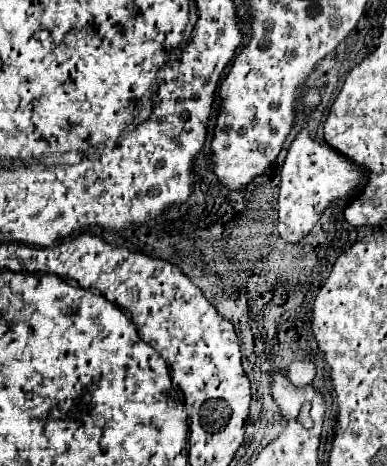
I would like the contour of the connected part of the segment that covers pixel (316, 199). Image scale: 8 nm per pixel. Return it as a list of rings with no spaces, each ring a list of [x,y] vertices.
[[[306,121],[288,147],[280,177],[282,181],[278,195],[278,231],[280,237],[288,243],[300,241],[314,227],[314,223],[334,201],[334,197],[350,201],[366,183],[366,175],[358,165],[350,163],[350,159],[342,157],[332,147],[320,145],[310,137]]]

